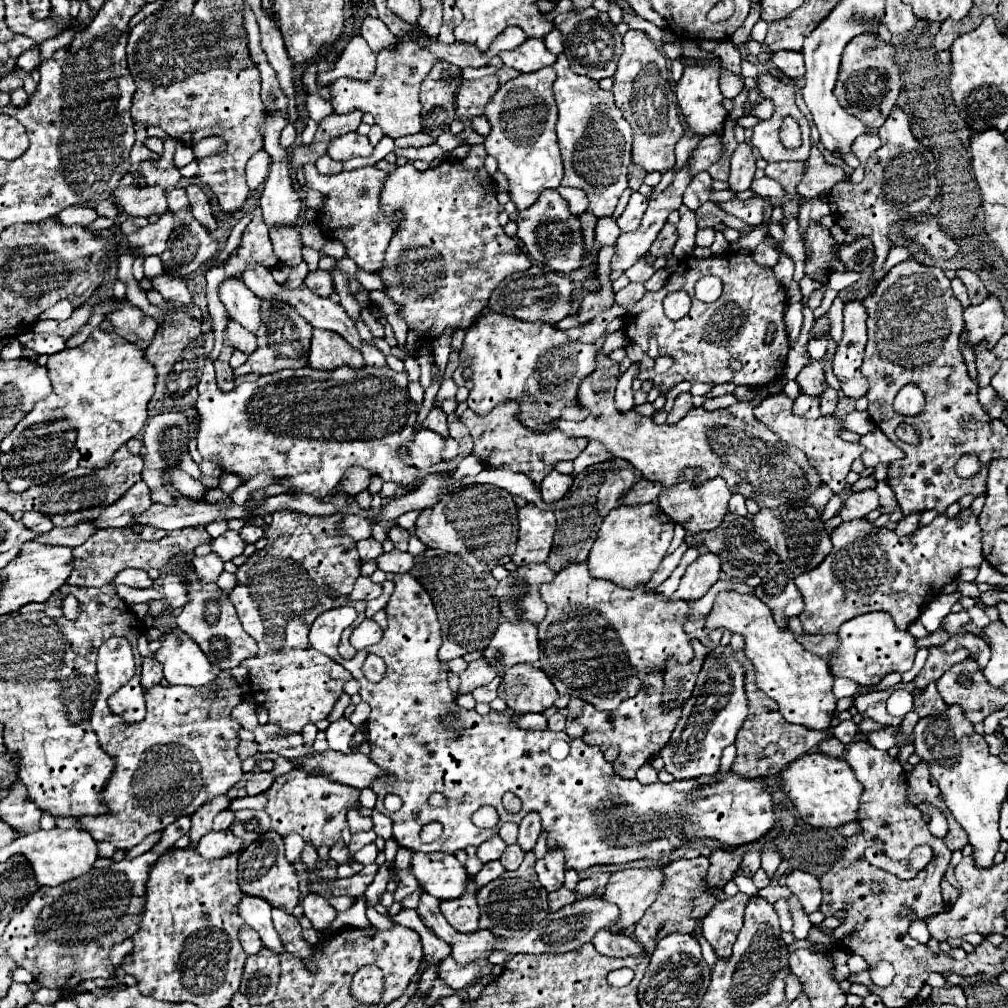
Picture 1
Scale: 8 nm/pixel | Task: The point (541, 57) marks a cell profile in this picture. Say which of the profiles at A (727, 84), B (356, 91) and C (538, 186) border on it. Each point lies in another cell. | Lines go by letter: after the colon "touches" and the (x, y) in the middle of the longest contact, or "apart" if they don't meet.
A: apart
B: touches (516, 47)
C: touches (537, 70)

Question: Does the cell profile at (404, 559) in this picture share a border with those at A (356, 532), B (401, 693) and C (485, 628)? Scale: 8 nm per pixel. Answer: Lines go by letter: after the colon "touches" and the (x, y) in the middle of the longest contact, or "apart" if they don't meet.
A: apart
B: touches (402, 573)
C: touches (414, 564)

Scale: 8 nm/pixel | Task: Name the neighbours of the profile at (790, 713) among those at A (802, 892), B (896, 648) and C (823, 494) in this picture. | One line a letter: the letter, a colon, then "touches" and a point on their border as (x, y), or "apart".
A: apart
B: touches (829, 667)
C: apart

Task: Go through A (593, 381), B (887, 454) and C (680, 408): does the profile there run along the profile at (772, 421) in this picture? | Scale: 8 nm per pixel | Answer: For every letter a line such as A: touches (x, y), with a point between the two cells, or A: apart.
A: touches (783, 441)
B: touches (864, 448)
C: apart

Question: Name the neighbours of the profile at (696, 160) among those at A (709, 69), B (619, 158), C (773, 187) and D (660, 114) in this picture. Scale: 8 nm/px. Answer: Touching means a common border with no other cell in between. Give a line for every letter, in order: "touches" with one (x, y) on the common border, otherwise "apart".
A: touches (713, 134)
B: apart
C: apart
D: apart

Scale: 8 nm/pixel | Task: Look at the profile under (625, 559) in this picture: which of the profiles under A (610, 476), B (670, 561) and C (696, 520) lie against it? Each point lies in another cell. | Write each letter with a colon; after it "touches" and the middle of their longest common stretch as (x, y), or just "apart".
A: touches (597, 530)
B: touches (656, 569)
C: touches (658, 507)

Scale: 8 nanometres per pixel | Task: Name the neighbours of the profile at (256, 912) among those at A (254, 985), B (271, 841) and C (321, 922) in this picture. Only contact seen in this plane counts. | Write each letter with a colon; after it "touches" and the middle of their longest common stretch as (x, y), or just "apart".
A: touches (271, 950)
B: touches (260, 898)
C: apart

